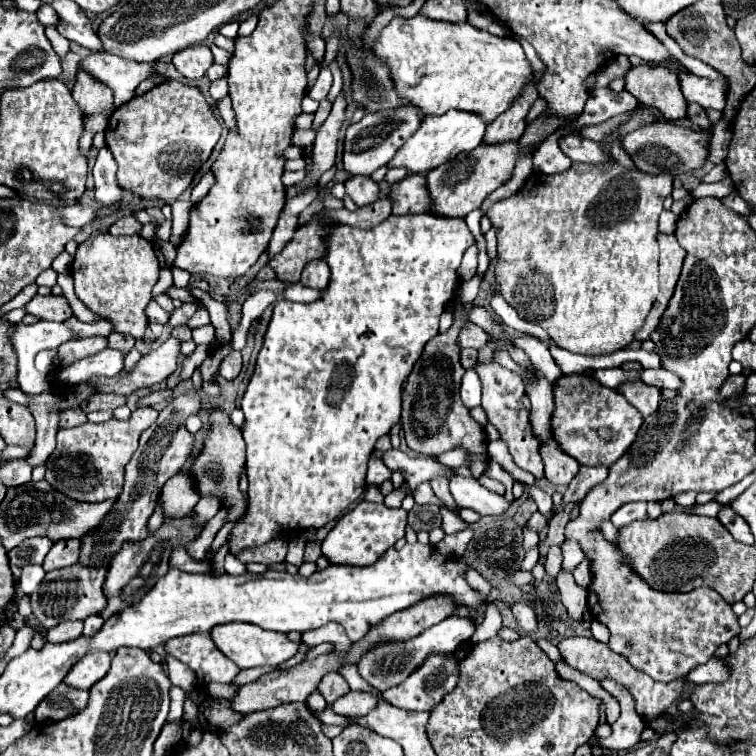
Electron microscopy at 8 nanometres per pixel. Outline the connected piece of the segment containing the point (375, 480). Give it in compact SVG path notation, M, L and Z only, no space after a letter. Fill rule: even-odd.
M372 454L370 456L370 462L368 462L368 478L366 480L370 484L378 484L380 486L388 478L390 478L390 470L386 470L386 466L382 464L382 460Z

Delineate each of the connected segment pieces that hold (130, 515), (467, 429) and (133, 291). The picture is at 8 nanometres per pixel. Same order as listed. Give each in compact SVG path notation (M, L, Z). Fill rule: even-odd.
M192 376L192 390L188 390L184 396L174 396L172 400L168 400L166 408L158 414L156 422L142 432L138 450L134 452L132 460L126 466L126 482L124 482L124 490L122 490L120 498L116 500L114 508L106 516L104 524L94 534L90 534L82 540L80 560L84 564L88 564L90 556L114 556L120 550L120 544L124 540L142 540L148 536L146 522L148 522L150 514L154 512L162 486L178 470L182 470L192 456L194 434L188 432L184 424L186 424L186 418L196 416L202 408L200 386L202 386L202 382L194 382L194 376Z
M460 302L453 306L454 322L446 334L436 334L428 340L420 360L410 372L404 392L402 392L402 428L408 446L422 456L438 456L456 446L464 446L472 454L470 471L478 478L488 464L486 454L486 436L478 422L472 420L468 408L460 402L460 380L464 376L464 366L460 362L462 348L458 346L458 336L468 320Z
M102 234L82 242L74 254L72 278L76 296L86 304L88 310L98 314L102 320L112 322L112 332L126 334L132 338L144 338L150 324L144 308L152 300L152 288L158 280L160 264L154 244L140 234L112 236Z

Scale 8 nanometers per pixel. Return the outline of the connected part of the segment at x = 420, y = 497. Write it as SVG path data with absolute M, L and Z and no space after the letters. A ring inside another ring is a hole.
M423 482L414 491L414 500L416 504L438 504L444 506L434 494L429 482Z

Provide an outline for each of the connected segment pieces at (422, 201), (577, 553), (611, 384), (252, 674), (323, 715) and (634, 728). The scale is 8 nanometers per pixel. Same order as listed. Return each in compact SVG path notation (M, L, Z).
M406 176L392 190L394 208L392 214L422 214L428 212L428 188L424 188L424 176Z
M566 540L564 548L562 548L562 556L564 556L564 560L562 560L564 572L574 572L576 566L584 560L584 552L580 550L580 546L576 542L570 542L570 540Z
M621 367L599 369L595 371L595 378L608 388L616 389L619 384L629 379L640 378L640 374L643 368L640 370L625 371Z
M261 666L256 668L243 669L240 670L238 675L232 682L234 682L234 684L243 686L245 684L253 682L254 680L257 680L260 676L267 674L268 672L273 672L274 670L278 670L278 667Z
M326 708L326 710L324 710L324 712L320 712L320 714L316 714L316 718L318 718L322 724L336 724L336 726L342 726L342 728L346 728L346 726L352 726L352 724L354 724L352 720L348 720L348 718L342 718L342 716L334 714L330 708Z
M604 680L602 686L612 694L616 696L616 700L620 702L622 706L622 716L612 724L612 736L608 738L598 738L592 736L590 738L590 747L595 745L604 746L604 748L610 748L610 750L634 750L634 746L638 746L642 740L642 730L646 728L646 724L640 720L640 716L636 716L634 712L634 702L632 702L632 696L628 692L624 692L620 688L620 684L614 684L612 680Z

